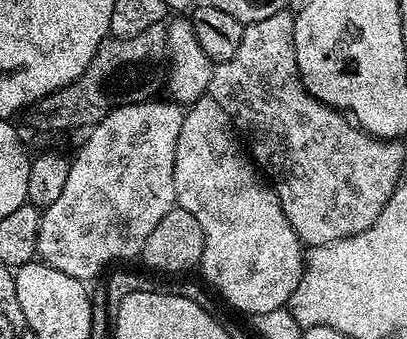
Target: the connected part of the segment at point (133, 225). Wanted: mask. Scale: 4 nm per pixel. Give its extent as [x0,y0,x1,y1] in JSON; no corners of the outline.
[37,101,185,281]

